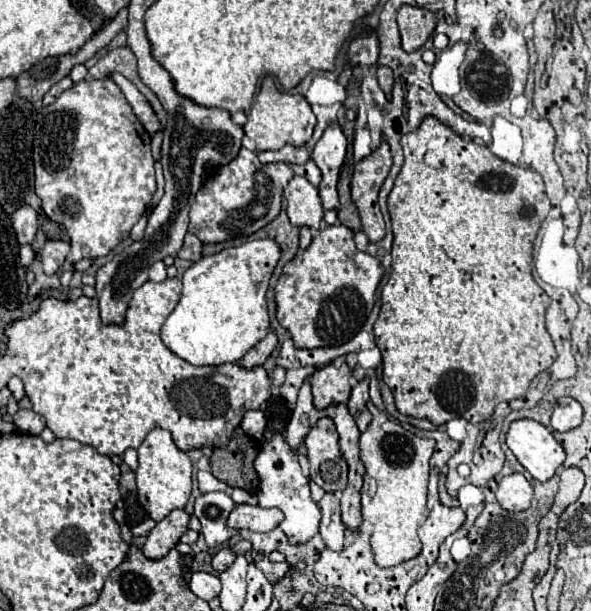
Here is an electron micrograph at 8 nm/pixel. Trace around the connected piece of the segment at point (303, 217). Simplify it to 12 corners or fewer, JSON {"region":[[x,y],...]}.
{"region":[[304,177],[288,183],[288,217],[318,229],[324,209],[318,189]]}

